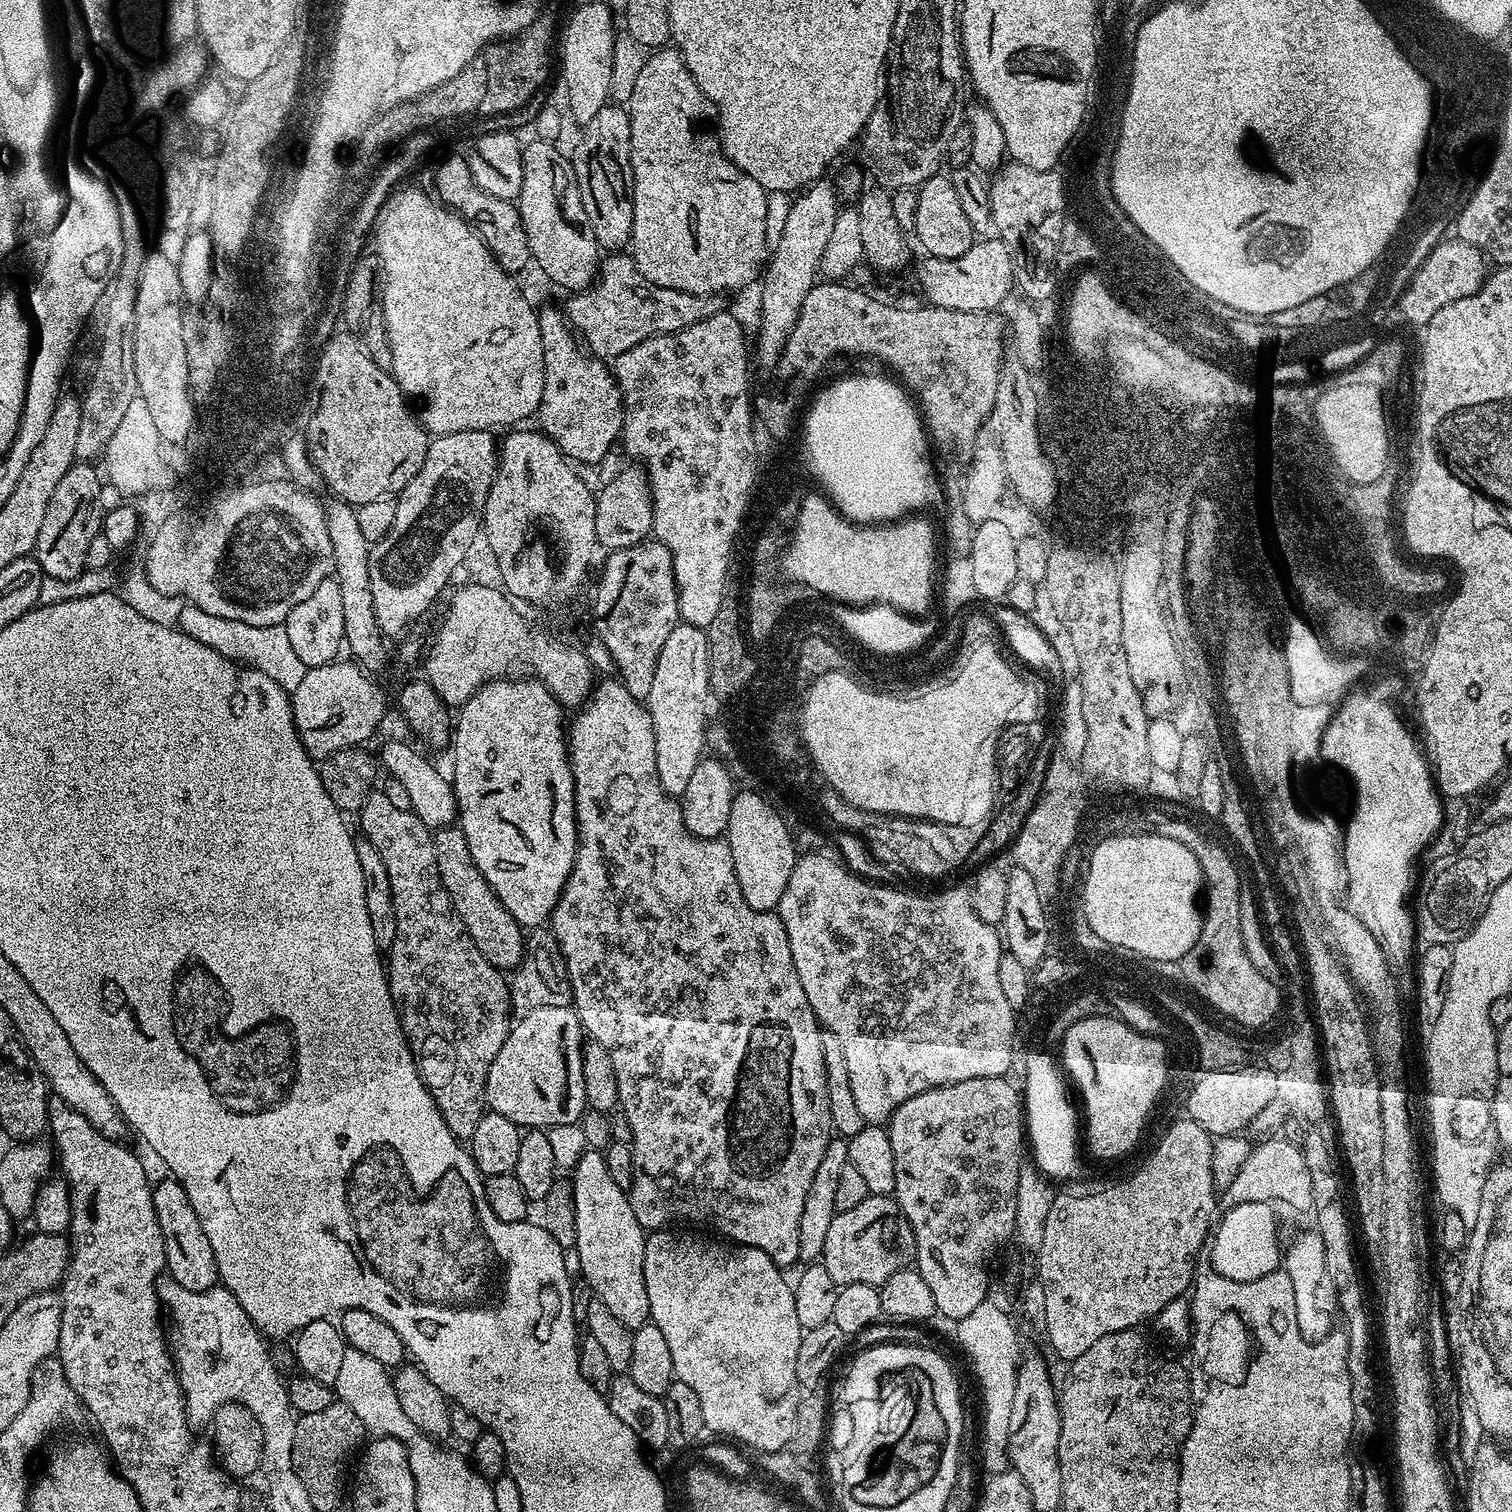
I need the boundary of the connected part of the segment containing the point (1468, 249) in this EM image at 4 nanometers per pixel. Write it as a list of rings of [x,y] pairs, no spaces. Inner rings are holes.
[[[1444,238],[1422,262],[1419,270],[1412,275],[1412,281],[1403,289],[1404,297],[1400,300],[1400,312],[1412,324],[1423,326],[1442,310],[1442,306],[1450,306],[1458,298],[1466,298],[1474,294],[1484,285],[1490,268],[1486,257],[1479,248],[1459,238]],[[1452,239],[1452,240],[1450,240]]]

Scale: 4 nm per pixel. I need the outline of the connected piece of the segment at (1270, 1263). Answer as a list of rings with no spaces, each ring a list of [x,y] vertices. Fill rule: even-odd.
[[[1265,1201],[1229,1207],[1217,1223],[1210,1252],[1212,1267],[1232,1281],[1254,1281],[1268,1276],[1282,1262],[1282,1248],[1278,1246],[1278,1230],[1274,1212]]]

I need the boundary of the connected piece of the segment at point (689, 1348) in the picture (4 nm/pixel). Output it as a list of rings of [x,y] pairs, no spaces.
[[[652,1230],[644,1241],[644,1257],[642,1258],[642,1274],[646,1282],[646,1298],[648,1299],[648,1315],[651,1323],[662,1330],[666,1343],[670,1345],[670,1358],[674,1358],[675,1379],[686,1382],[694,1394],[698,1394],[698,1402],[702,1402],[702,1418],[704,1427],[710,1433],[717,1432],[718,1437],[727,1438],[741,1445],[749,1444],[760,1452],[776,1452],[779,1448],[787,1449],[792,1442],[792,1431],[796,1428],[796,1411],[798,1410],[798,1389],[796,1387],[796,1363],[798,1362],[798,1346],[802,1329],[798,1322],[798,1314],[794,1310],[793,1285],[787,1280],[785,1273],[772,1261],[770,1254],[758,1250],[754,1246],[725,1242],[723,1239],[711,1240],[708,1236],[695,1236],[692,1232],[668,1232],[672,1230]]]

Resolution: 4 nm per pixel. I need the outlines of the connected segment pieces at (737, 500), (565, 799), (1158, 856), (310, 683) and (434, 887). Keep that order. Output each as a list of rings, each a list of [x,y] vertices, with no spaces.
[[[729,310],[719,312],[710,318],[702,318],[702,322],[694,322],[694,326],[686,326],[677,332],[671,332],[665,336],[651,336],[638,346],[626,350],[614,360],[614,375],[620,393],[624,399],[624,431],[622,433],[622,445],[633,456],[633,461],[639,462],[646,469],[648,481],[652,487],[652,532],[655,539],[662,541],[670,550],[674,558],[674,576],[676,588],[680,591],[679,606],[680,619],[683,623],[698,626],[699,623],[707,623],[716,613],[720,600],[721,584],[724,579],[725,560],[728,559],[729,540],[736,531],[737,520],[740,520],[744,510],[745,496],[748,496],[749,485],[752,484],[753,461],[758,457],[756,451],[756,436],[752,433],[752,420],[754,421],[754,404],[748,400],[748,356],[750,360],[750,340],[744,337],[744,328],[740,320]]]
[[[501,678],[484,684],[476,691],[465,704],[459,705],[458,715],[454,720],[454,735],[451,737],[452,772],[450,779],[452,789],[456,795],[456,810],[458,813],[458,826],[462,834],[466,834],[466,846],[470,850],[470,858],[474,858],[474,866],[490,882],[494,894],[510,910],[510,914],[525,929],[539,928],[551,917],[554,906],[570,878],[570,870],[576,864],[576,845],[578,833],[576,830],[576,787],[572,777],[572,765],[568,755],[568,741],[566,739],[566,716],[562,705],[539,678]]]
[[[1108,834],[1105,840],[1097,846],[1086,860],[1084,880],[1084,909],[1082,915],[1088,920],[1090,930],[1109,945],[1125,947],[1135,952],[1148,952],[1149,958],[1176,959],[1178,953],[1185,952],[1190,938],[1199,938],[1202,923],[1202,889],[1205,887],[1203,868],[1195,854],[1182,842],[1174,842],[1174,838],[1139,834]]]
[[[340,658],[331,664],[309,668],[298,690],[290,693],[296,733],[313,761],[325,760],[343,748],[363,745],[363,740],[370,739],[384,720],[388,700],[383,690],[372,684],[373,677],[365,674],[359,663],[351,663],[347,664],[344,658]]]
[[[374,790],[366,798],[363,806],[360,807],[358,819],[360,819],[360,828],[364,831],[361,832],[363,839],[369,840],[378,850],[378,854],[382,854],[382,858],[386,862],[386,874],[390,874],[390,890],[394,894],[394,914],[398,918],[398,934],[394,934],[392,947],[387,949],[386,952],[386,971],[388,973],[388,989],[392,995],[392,1001],[396,1004],[396,1011],[400,1014],[400,1025],[404,1031],[404,1037],[407,1038],[412,1056],[416,1060],[416,1069],[420,1071],[425,1086],[428,1087],[430,1094],[435,1098],[436,1105],[446,1122],[446,1126],[450,1126],[450,1130],[456,1135],[457,1140],[461,1142],[471,1141],[480,1117],[486,1111],[484,1091],[486,1090],[487,1074],[490,1072],[491,1063],[494,1062],[495,1055],[498,1054],[503,1043],[506,1042],[508,1032],[512,1029],[514,1023],[514,1013],[510,1002],[510,994],[508,993],[509,981],[506,979],[505,973],[501,969],[495,968],[482,954],[482,950],[478,950],[478,946],[474,946],[466,926],[458,918],[458,914],[450,902],[450,894],[446,894],[446,890],[442,886],[442,878],[438,874],[436,847],[432,841],[433,833],[416,817],[415,812],[406,809],[398,810],[386,798],[384,791]]]

